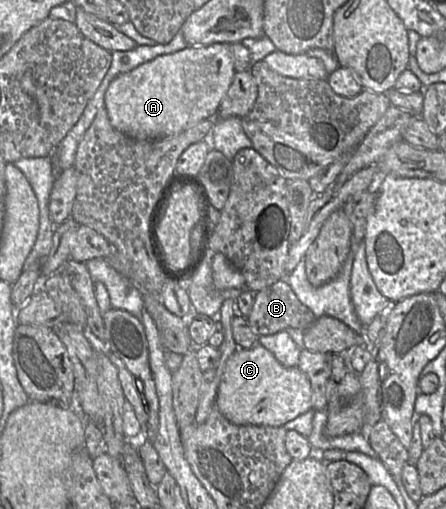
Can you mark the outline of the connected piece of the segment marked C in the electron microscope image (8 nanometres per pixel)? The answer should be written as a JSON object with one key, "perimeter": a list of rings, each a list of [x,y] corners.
{"perimeter":[[[257,343],[249,349],[238,348],[230,356],[217,389],[215,405],[226,419],[236,425],[282,427],[312,409],[311,383],[297,366],[283,366],[268,349]]]}

